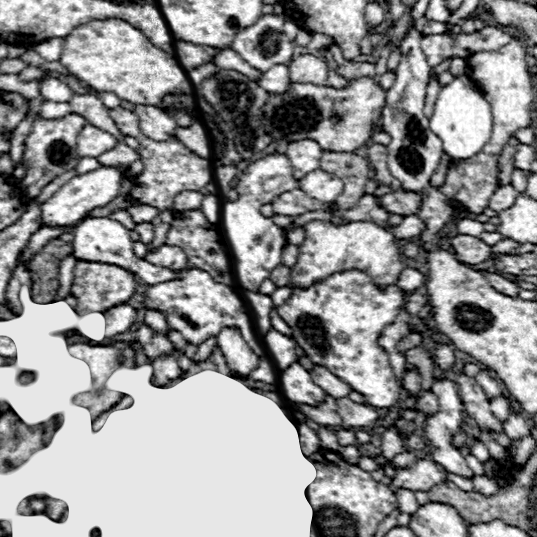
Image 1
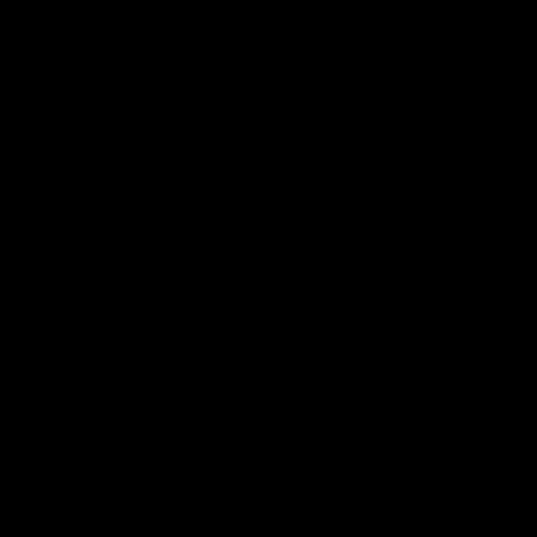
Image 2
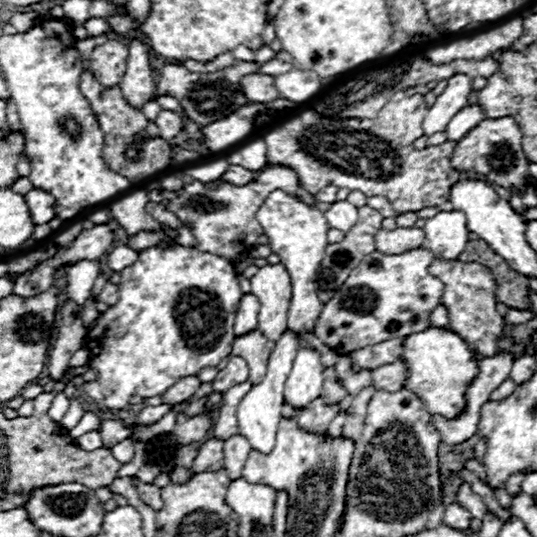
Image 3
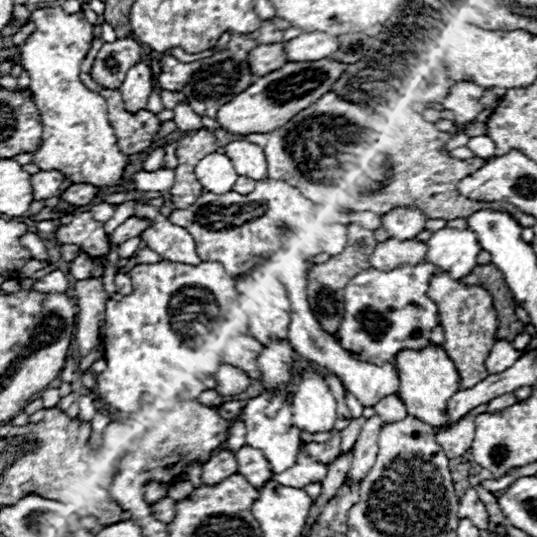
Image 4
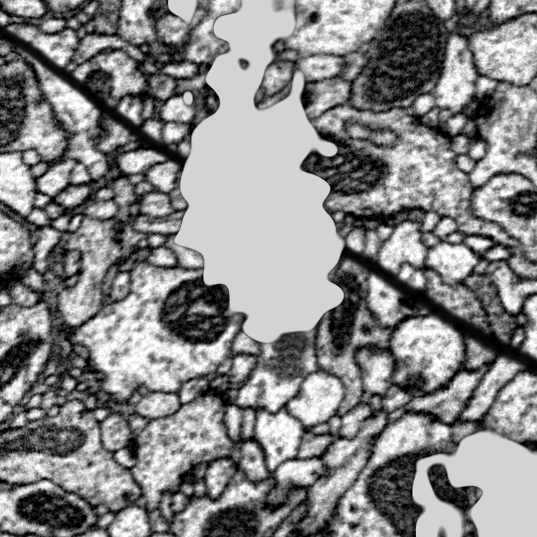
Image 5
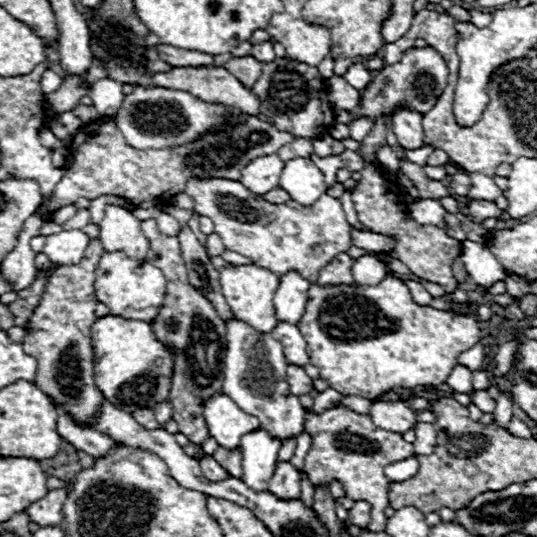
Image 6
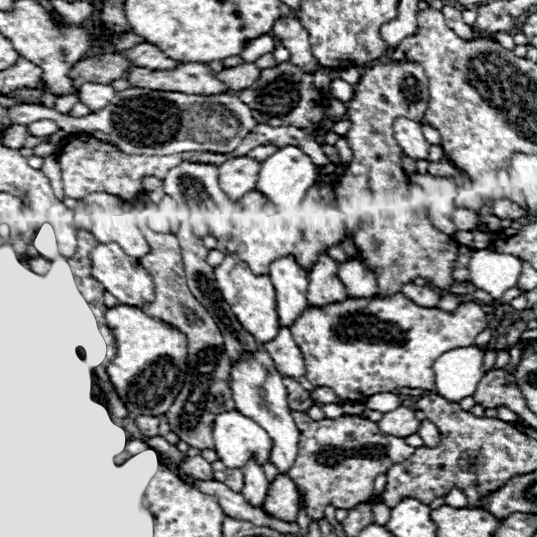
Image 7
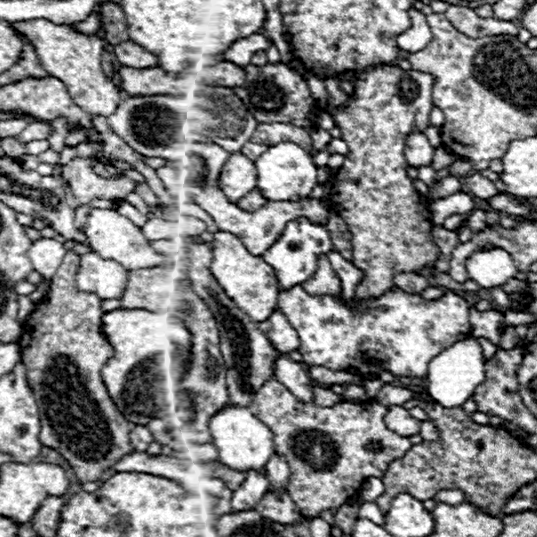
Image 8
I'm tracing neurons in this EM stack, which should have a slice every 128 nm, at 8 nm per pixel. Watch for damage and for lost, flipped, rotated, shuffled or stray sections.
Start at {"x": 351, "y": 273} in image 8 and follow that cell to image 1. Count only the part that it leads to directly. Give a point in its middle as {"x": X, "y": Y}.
{"x": 410, "y": 280}

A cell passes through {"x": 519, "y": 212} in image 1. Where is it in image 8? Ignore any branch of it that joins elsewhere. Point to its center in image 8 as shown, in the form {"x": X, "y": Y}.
{"x": 529, "y": 167}

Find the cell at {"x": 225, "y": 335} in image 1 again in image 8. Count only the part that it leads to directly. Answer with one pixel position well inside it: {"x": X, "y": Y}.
{"x": 244, "y": 444}

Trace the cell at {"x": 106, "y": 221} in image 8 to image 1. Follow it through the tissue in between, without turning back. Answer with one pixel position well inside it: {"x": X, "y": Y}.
{"x": 172, "y": 257}

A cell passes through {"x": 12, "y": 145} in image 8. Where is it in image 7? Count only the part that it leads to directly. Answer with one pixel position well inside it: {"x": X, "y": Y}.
{"x": 15, "y": 137}

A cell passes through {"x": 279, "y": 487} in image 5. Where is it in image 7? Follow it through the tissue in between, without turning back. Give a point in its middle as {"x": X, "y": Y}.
{"x": 198, "y": 467}

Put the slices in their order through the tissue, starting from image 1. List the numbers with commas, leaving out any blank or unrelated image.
1, 3, 4, 5, 6, 7, 8

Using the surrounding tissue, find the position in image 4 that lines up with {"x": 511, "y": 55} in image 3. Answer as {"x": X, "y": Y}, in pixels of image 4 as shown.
{"x": 521, "y": 89}

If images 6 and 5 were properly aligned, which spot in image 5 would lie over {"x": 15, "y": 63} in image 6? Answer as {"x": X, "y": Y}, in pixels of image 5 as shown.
{"x": 518, "y": 68}

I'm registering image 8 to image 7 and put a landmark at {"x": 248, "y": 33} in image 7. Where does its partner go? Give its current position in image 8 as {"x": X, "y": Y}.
{"x": 242, "y": 26}

